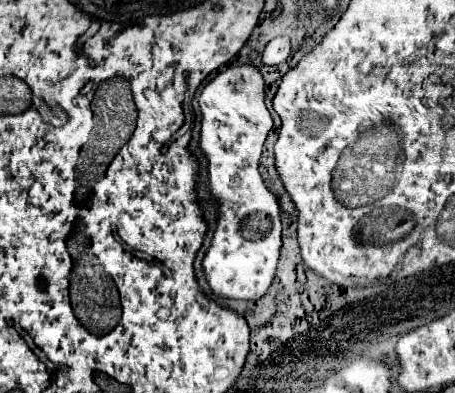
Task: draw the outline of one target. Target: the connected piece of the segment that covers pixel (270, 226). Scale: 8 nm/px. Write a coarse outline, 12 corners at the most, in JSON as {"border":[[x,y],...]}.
{"border":[[231,65],[201,95],[199,149],[217,227],[203,273],[259,301],[281,211],[259,175],[265,81]]}

